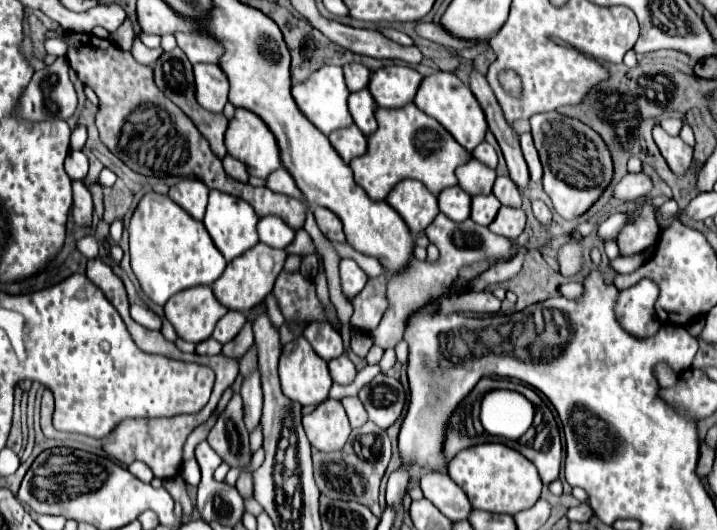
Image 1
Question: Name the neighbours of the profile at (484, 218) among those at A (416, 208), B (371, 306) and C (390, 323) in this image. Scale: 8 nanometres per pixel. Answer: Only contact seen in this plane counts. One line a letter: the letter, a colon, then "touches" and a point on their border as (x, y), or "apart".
A: apart
B: apart
C: touches (477, 222)

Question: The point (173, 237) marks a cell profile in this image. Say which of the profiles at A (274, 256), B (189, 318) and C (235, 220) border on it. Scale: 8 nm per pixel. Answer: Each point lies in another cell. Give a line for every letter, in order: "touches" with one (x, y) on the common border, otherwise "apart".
A: touches (220, 274)
B: touches (187, 288)
C: touches (213, 242)

